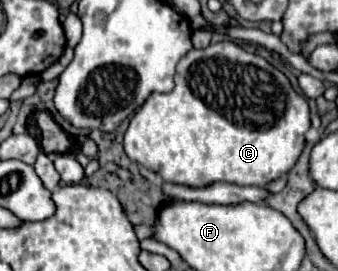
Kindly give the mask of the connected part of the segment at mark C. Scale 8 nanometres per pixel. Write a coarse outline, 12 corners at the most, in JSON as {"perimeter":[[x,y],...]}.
{"perimeter":[[232,42],[192,48],[130,120],[174,184],[266,186],[308,102]]}

